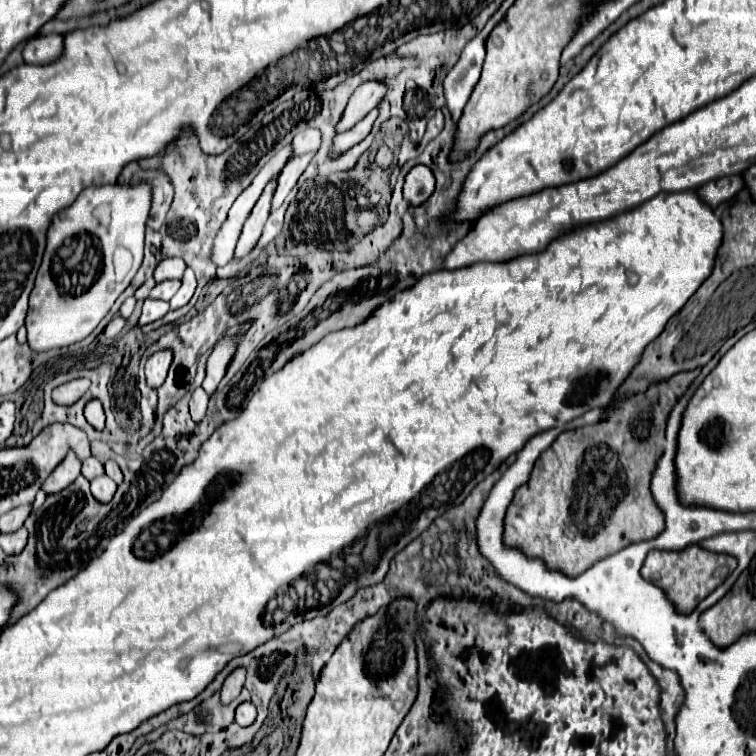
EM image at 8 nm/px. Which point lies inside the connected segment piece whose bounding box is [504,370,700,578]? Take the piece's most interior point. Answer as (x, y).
(589, 495)

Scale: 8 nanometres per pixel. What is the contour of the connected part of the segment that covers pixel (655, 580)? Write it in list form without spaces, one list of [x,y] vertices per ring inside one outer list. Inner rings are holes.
[[[688,546],[682,552],[658,552],[658,550],[648,552],[640,574],[644,580],[664,590],[666,598],[674,604],[678,614],[690,614],[716,586],[720,586],[726,580],[728,574],[732,574],[736,564],[738,562],[732,556],[714,554],[700,546]],[[718,568],[728,568],[728,570],[718,570]]]

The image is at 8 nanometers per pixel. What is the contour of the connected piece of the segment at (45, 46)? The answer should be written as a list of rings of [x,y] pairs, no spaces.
[[[38,34],[30,38],[24,46],[26,64],[50,64],[54,62],[64,48],[64,38],[60,34]]]

